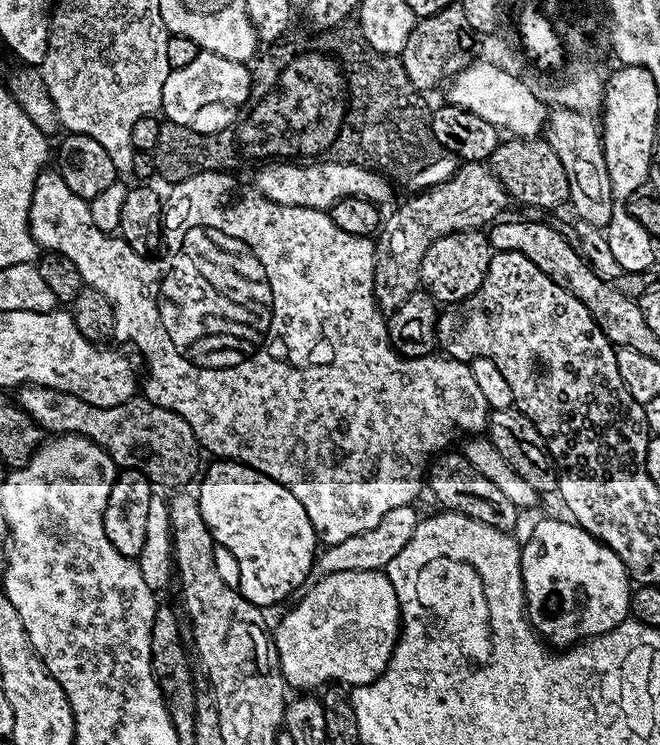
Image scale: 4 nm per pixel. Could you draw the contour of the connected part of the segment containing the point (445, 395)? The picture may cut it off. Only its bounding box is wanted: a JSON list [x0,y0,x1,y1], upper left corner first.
[28,170,490,546]

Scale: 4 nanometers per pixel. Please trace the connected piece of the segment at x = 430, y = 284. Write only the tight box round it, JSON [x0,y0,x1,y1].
[420,230,493,306]

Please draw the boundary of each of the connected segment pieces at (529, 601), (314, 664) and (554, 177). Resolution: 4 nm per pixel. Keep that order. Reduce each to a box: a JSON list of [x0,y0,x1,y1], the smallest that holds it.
[[520,519,630,650],[274,570,400,690],[490,138,570,208]]

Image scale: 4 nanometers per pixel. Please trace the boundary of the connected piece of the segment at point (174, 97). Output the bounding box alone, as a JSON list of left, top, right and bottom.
[162,50,252,125]

